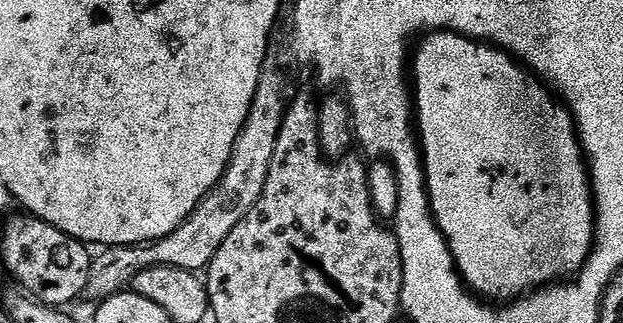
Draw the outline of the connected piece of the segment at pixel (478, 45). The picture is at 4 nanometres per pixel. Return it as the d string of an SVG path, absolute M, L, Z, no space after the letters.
M432 30L418 41L419 49L413 52L413 120L417 125L417 139L423 157L423 172L427 176L427 197L431 200L431 214L436 225L443 231L443 236L447 239L455 266L459 269L459 274L463 278L464 284L472 293L486 298L491 302L510 302L518 300L519 297L527 295L529 292L536 291L540 288L546 288L556 282L566 281L574 277L583 268L591 247L595 244L595 202L591 194L591 178L587 170L587 162L583 154L582 147L579 143L579 134L575 126L575 117L570 111L557 99L556 93L552 91L546 83L540 82L520 61L516 60L509 52L497 48L493 44L481 40L472 40L470 36L462 36L460 32L444 32L442 30Z

